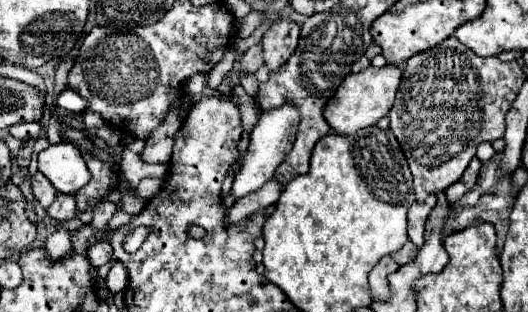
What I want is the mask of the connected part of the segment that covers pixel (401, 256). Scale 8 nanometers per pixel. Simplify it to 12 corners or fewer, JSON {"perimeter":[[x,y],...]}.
{"perimeter":[[408,239],[402,249],[392,255],[398,265],[406,265],[418,253]]}

